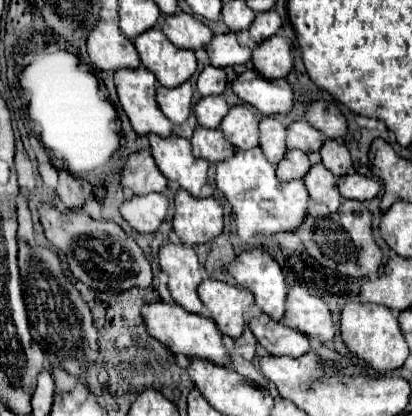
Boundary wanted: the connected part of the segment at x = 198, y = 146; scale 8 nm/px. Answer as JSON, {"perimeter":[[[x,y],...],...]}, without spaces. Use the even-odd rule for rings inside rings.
{"perimeter":[[[198,126],[192,136],[192,152],[194,156],[204,158],[208,162],[222,162],[232,158],[236,154],[236,148],[224,138],[220,128],[208,130]]]}

